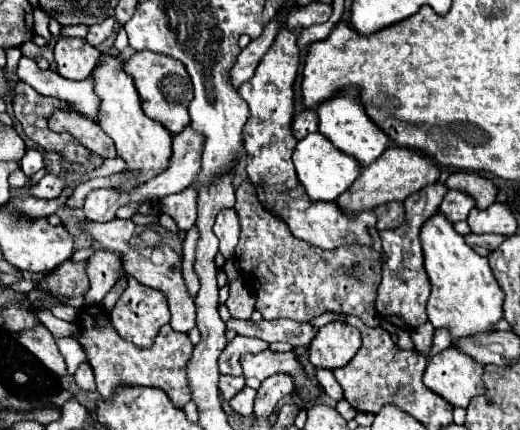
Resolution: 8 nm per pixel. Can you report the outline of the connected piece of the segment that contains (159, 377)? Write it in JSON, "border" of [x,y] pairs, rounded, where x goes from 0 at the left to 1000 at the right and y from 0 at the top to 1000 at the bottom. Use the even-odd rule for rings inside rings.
{"border":[[[177,707],[177,712],[165,712],[154,721],[146,791],[162,809],[162,823],[169,828],[169,847],[177,851],[177,865],[185,879],[185,907],[192,912],[192,921],[212,926],[219,902],[231,888],[300,898],[300,902],[315,907],[342,949],[350,949],[365,930],[365,902],[362,902],[362,879],[358,879],[358,847],[373,814],[365,786],[350,781],[346,772],[335,772],[319,753],[308,763],[308,772],[288,809],[265,809],[254,795],[235,791],[227,781],[208,730],[188,712],[192,707]]]}

